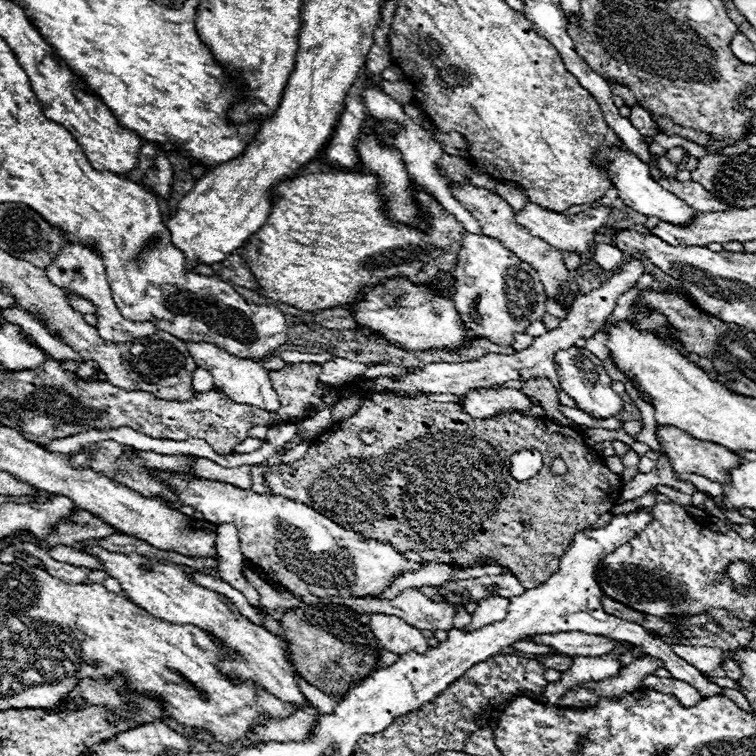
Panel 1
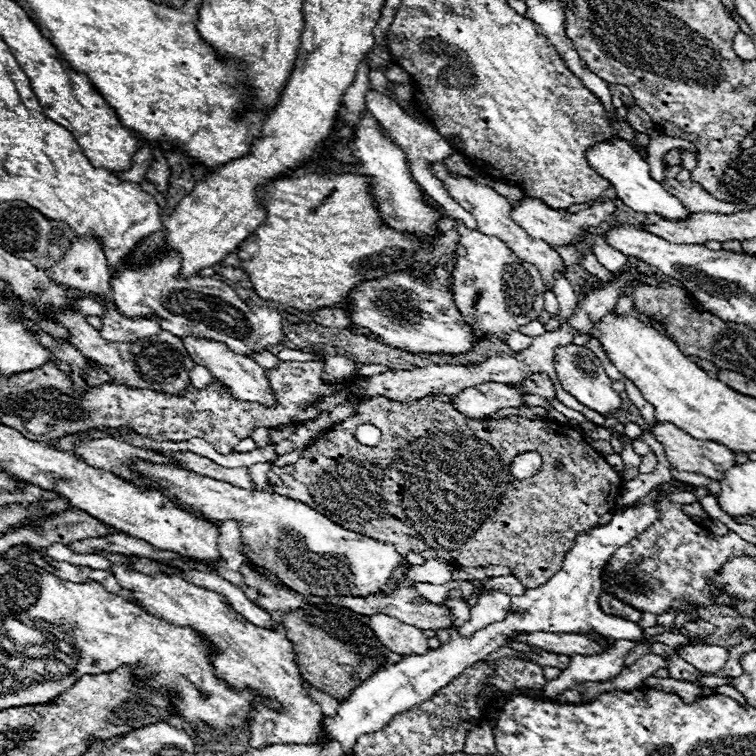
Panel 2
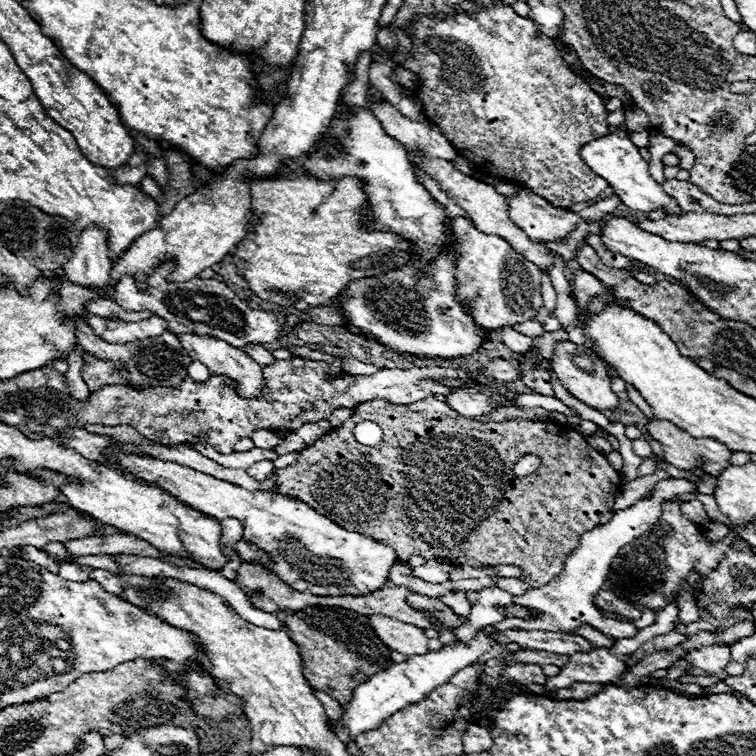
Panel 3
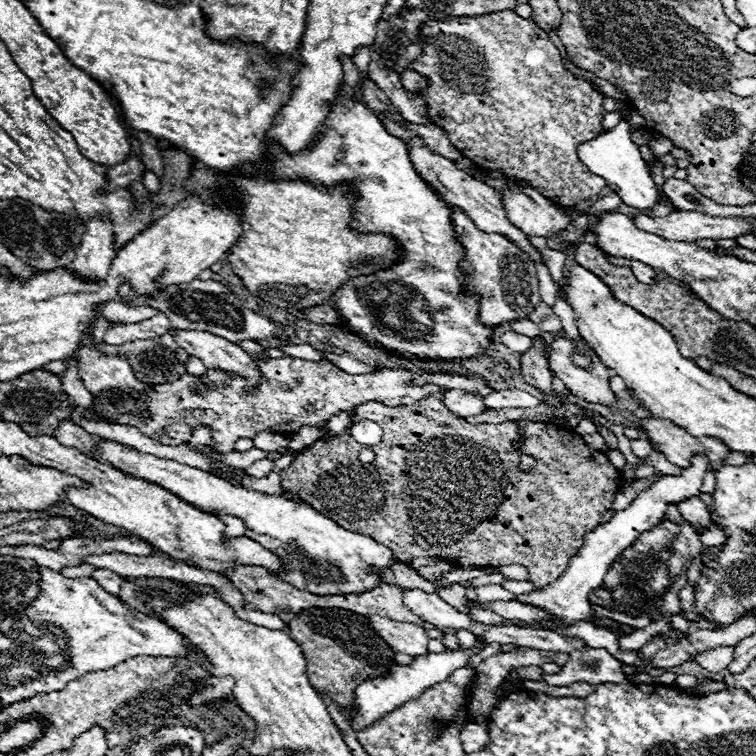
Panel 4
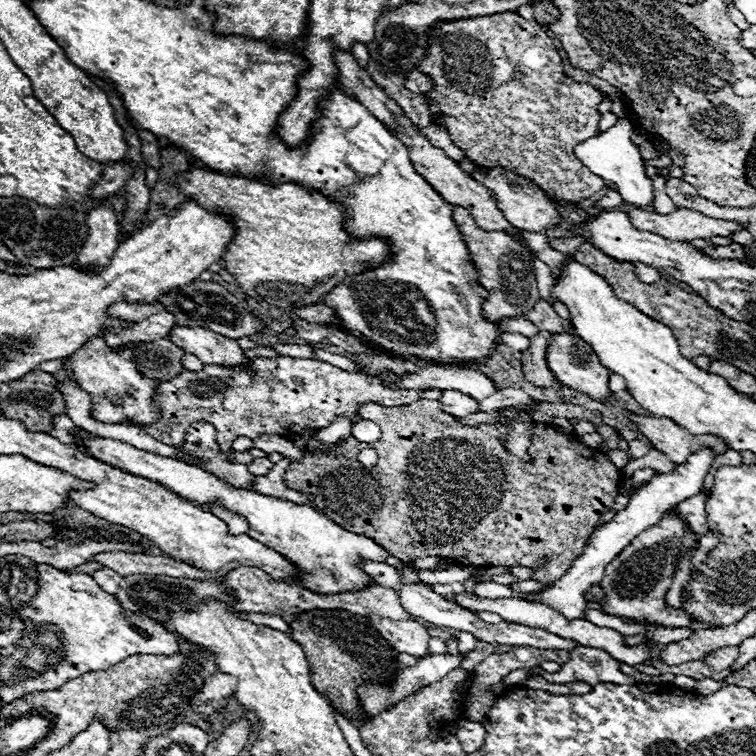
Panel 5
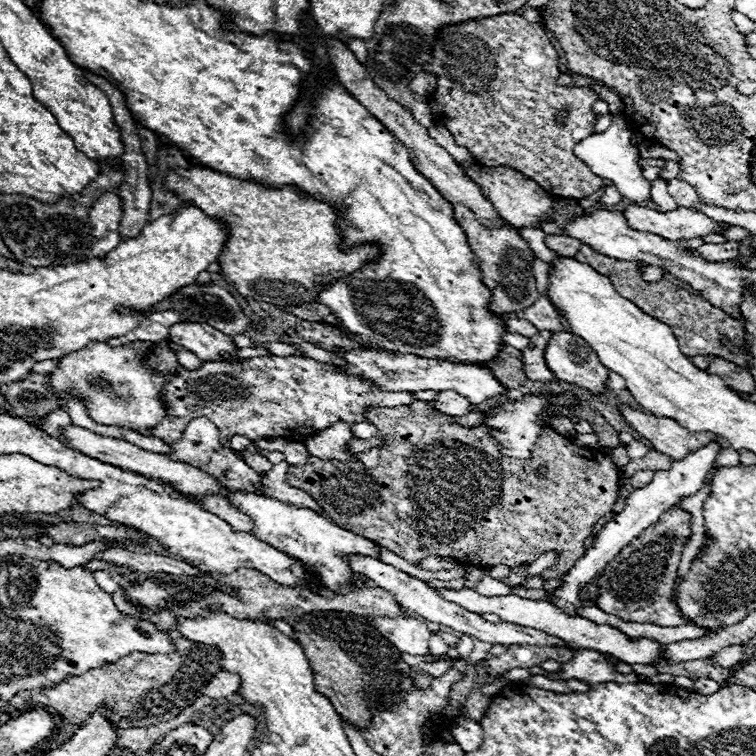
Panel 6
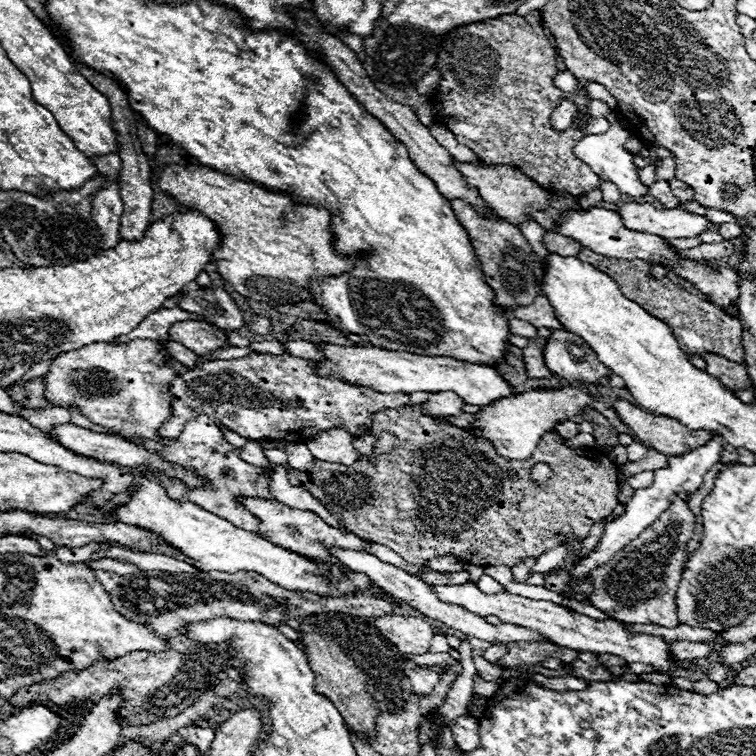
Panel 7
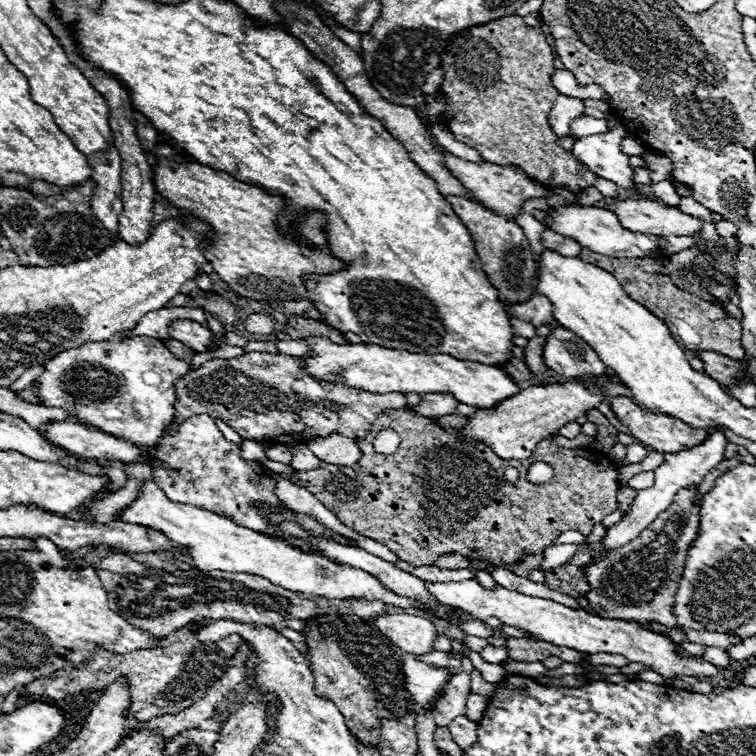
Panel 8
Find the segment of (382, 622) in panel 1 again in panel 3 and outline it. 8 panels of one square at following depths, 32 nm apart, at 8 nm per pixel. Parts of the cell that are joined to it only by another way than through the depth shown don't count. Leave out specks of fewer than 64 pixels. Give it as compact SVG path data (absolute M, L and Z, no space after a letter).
M382 614L370 616L370 626L378 634L378 638L382 638L382 642L386 642L386 646L394 652L400 652L406 656L428 652L426 648L428 638L424 630L418 626L404 624L400 620L394 620Z

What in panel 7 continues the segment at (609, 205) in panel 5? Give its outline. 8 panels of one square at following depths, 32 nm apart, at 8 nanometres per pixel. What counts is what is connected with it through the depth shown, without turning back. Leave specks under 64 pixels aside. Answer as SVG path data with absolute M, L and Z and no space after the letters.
M602 182L600 184L600 190L602 190L602 198L604 198L604 202L620 202L620 192L618 192L618 188L612 184L612 182Z

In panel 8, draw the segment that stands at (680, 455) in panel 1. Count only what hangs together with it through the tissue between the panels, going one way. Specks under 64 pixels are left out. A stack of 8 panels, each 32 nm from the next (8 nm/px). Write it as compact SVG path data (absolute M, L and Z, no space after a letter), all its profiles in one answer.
M616 396L610 404L612 412L616 414L616 418L630 428L632 436L638 438L640 442L644 442L646 446L652 446L656 452L662 452L662 454L674 454L674 452L680 452L680 450L688 450L692 446L698 446L702 444L706 438L708 438L708 432L706 430L694 430L690 428L688 424L680 422L678 418L672 418L672 416L664 416L664 414L656 414L656 412L648 412L648 410L642 410L638 404L634 404L630 398L626 396Z

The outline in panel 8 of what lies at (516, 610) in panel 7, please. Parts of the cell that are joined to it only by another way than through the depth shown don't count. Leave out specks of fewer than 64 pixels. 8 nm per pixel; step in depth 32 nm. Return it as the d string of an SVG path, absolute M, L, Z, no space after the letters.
M464 580L464 582L446 582L446 584L432 584L426 582L428 592L436 596L440 604L460 608L462 612L486 620L490 616L498 618L502 624L516 626L522 630L528 630L530 634L538 636L542 642L550 642L556 646L566 646L578 652L588 652L588 654L620 654L628 658L630 662L642 662L662 674L664 678L678 678L678 676L700 676L700 678L712 678L718 674L718 668L712 666L710 662L702 658L680 658L676 654L674 642L668 638L654 634L650 630L638 628L636 622L626 622L626 620L608 620L608 618L598 618L590 616L586 612L556 604L552 600L542 600L542 598L530 598L518 592L510 592L502 586L496 590L484 590L476 580Z

